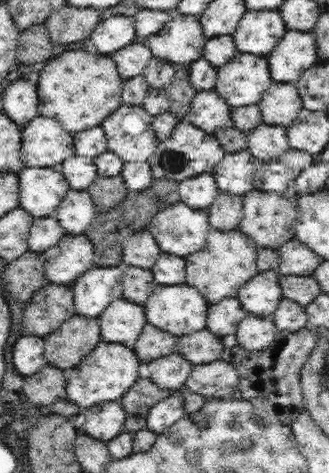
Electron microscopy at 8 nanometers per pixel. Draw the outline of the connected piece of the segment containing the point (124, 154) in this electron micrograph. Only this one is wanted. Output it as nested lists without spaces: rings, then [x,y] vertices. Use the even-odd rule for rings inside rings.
[[[121,103],[103,122],[107,148],[124,162],[147,162],[156,152],[159,140],[153,130],[153,117],[143,105]]]

